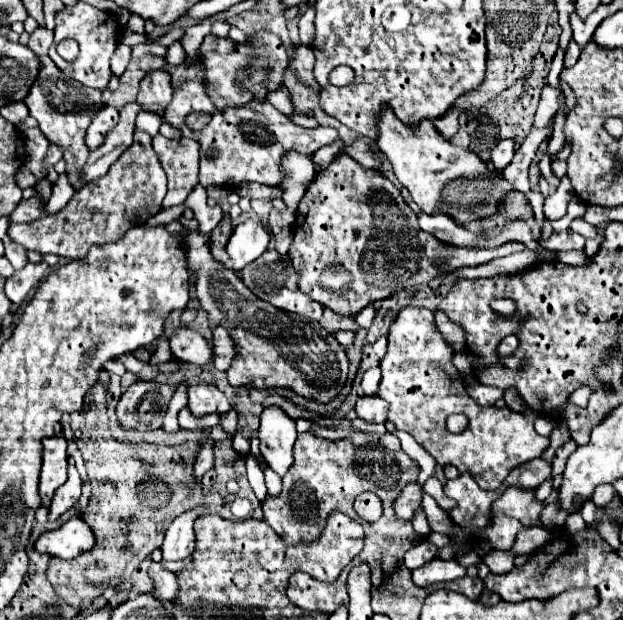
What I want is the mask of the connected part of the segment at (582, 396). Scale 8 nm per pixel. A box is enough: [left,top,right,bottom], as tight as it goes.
[566,386,592,407]

